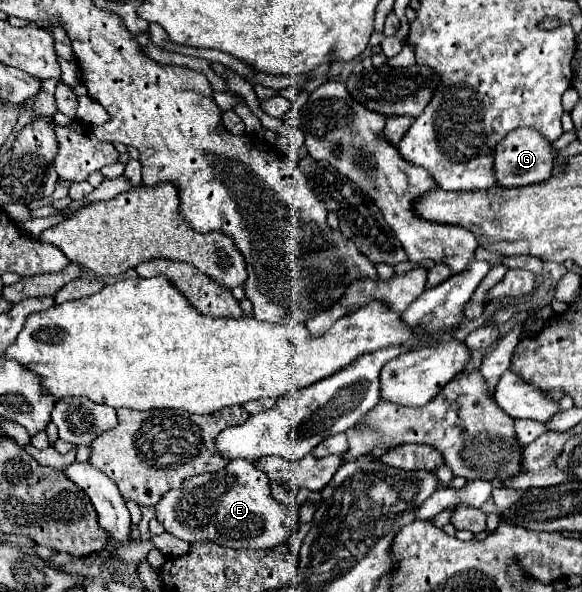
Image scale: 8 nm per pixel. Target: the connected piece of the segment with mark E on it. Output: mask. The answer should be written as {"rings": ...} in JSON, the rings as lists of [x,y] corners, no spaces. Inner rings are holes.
{"rings":[[[231,460],[221,472],[215,474],[199,474],[183,482],[181,488],[171,490],[165,498],[155,506],[157,520],[163,524],[167,532],[173,536],[193,544],[197,540],[209,540],[219,546],[235,548],[235,550],[271,550],[283,542],[297,530],[295,514],[281,502],[271,496],[269,478],[249,460]]]}

